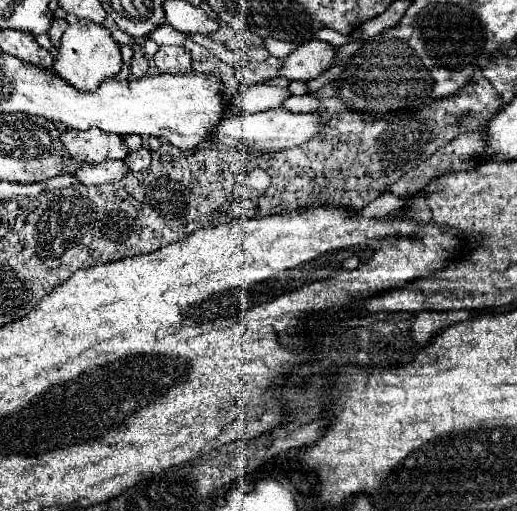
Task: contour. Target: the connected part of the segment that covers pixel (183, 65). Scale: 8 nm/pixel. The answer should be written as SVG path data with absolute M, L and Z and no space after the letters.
M160 46L160 50L154 54L154 62L162 72L170 74L192 70L192 56L182 46Z

